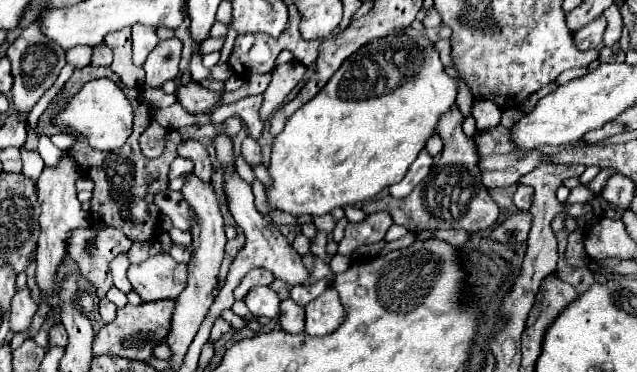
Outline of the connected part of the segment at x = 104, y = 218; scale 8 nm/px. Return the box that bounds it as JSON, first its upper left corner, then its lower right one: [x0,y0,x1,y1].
[85,87,183,243]

